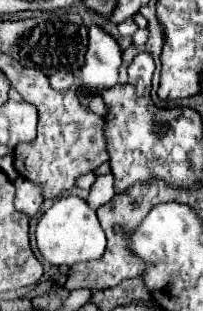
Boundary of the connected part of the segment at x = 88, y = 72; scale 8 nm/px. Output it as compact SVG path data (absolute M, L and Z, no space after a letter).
M92 25L88 33L88 51L82 65L82 73L74 87L80 103L88 107L86 95L100 95L118 83L118 69L122 63L122 51L118 43L104 33L100 27Z

